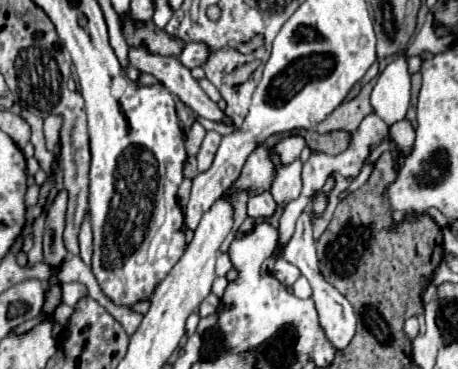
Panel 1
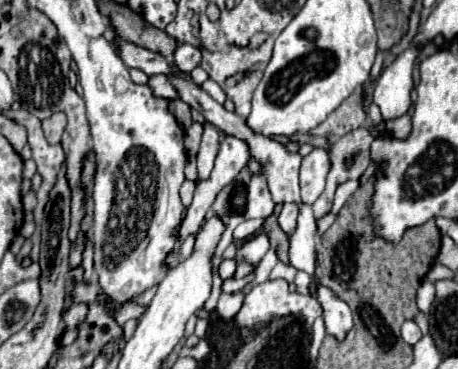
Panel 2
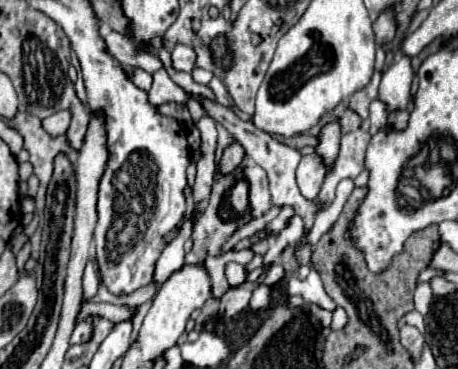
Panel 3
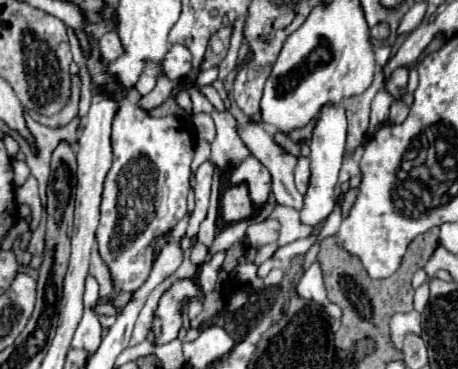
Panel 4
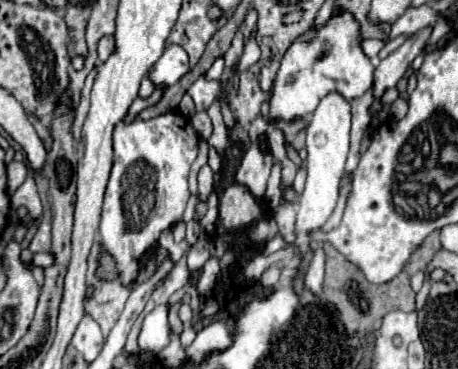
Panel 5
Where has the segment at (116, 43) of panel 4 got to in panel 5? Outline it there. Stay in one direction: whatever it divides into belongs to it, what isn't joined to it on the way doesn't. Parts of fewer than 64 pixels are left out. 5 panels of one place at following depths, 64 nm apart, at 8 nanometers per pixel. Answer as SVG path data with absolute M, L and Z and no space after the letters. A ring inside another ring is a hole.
M104 36L98 40L98 58L104 62L112 54L112 36Z

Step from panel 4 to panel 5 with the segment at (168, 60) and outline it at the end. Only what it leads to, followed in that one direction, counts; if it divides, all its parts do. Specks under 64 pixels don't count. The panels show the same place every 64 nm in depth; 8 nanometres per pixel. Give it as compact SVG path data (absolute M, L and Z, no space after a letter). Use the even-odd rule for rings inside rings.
M170 44L160 56L160 60L154 64L148 78L154 86L168 88L174 86L188 70L188 54L184 52L184 48L180 48L178 44Z

